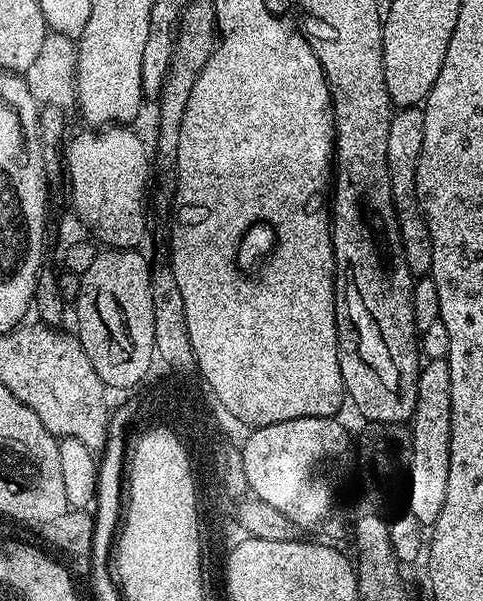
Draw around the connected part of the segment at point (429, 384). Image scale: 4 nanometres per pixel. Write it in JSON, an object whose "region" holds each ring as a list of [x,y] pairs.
{"region":[[[426,360],[416,382],[416,410],[408,424],[412,438],[412,458],[408,491],[404,496],[408,515],[424,526],[433,526],[440,518],[444,497],[448,495],[448,462],[452,442],[452,374],[450,361]]]}

